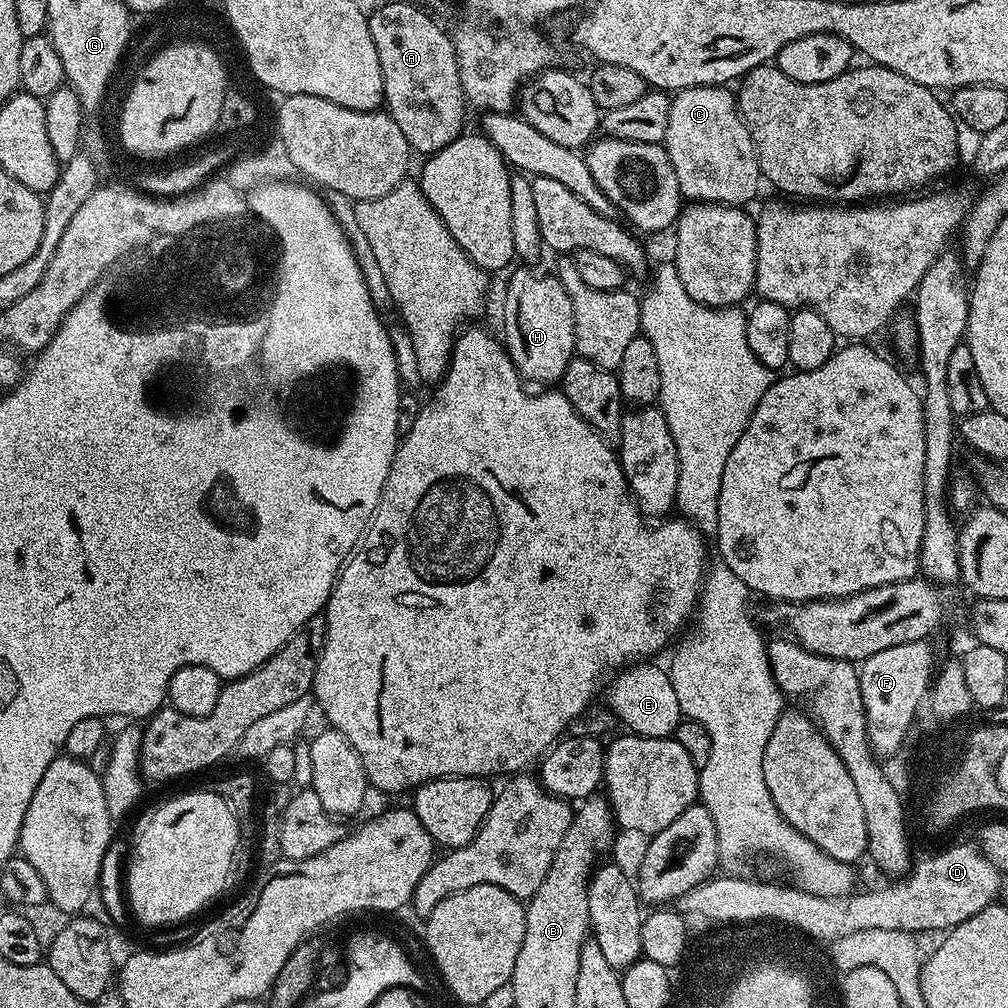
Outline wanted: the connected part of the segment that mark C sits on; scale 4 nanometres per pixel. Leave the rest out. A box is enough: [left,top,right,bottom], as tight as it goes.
[662,86,762,206]

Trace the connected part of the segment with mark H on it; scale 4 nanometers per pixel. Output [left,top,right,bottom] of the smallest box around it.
[502,266,576,386]

